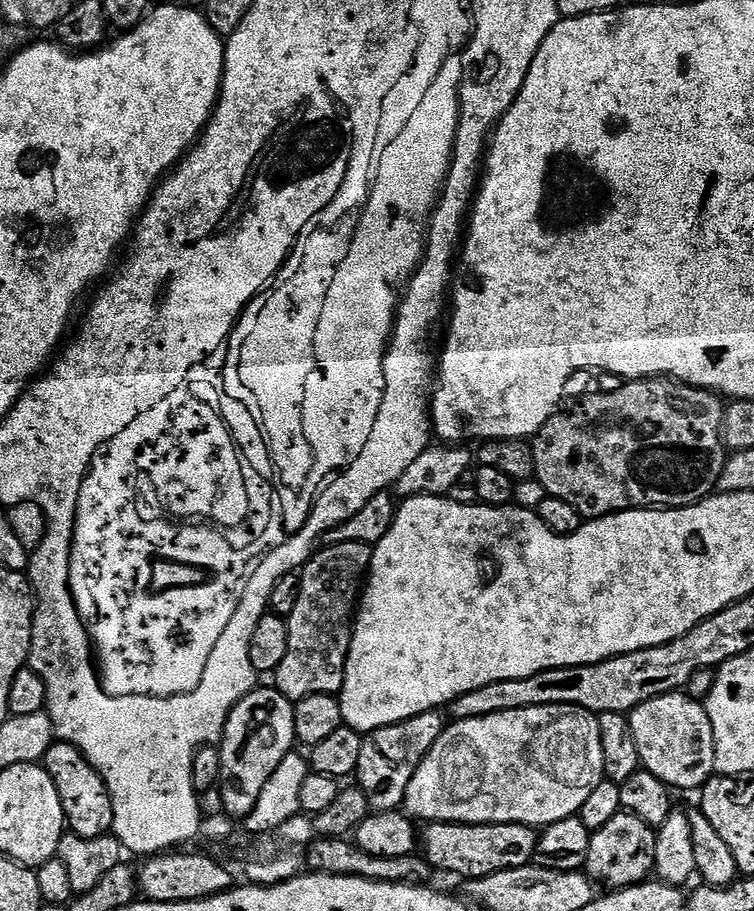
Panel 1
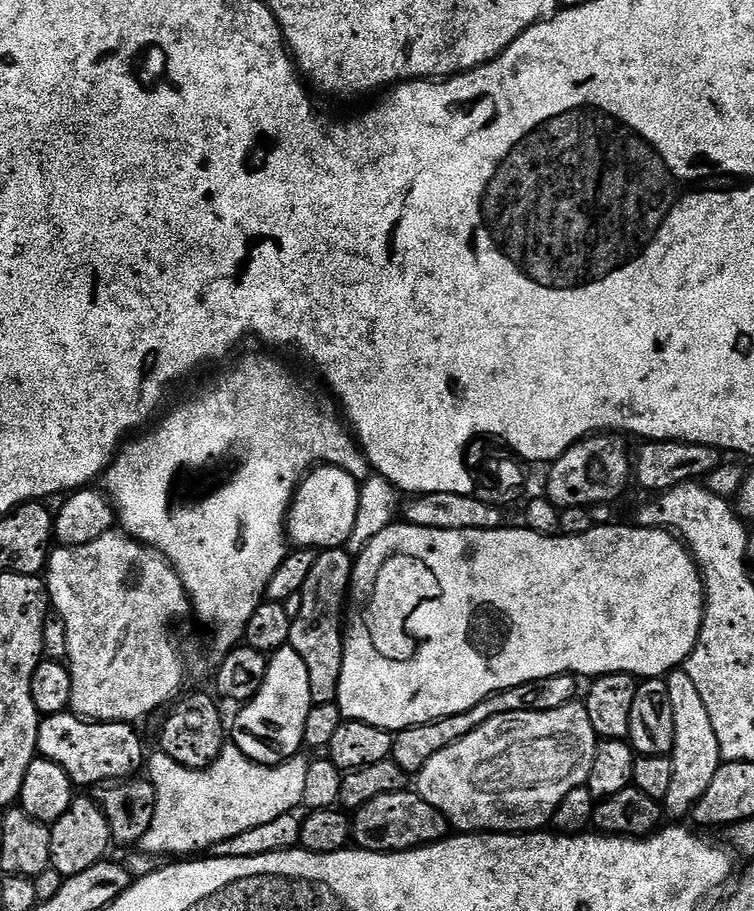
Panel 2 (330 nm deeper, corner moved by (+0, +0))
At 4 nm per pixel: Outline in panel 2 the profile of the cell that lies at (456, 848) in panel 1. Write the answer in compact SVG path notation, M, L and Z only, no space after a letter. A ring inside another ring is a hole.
M415 790L382 794L382 798L374 798L374 802L355 809L351 822L355 847L370 852L408 852L412 848L423 848L425 844L437 844L450 832L442 810L430 806Z

